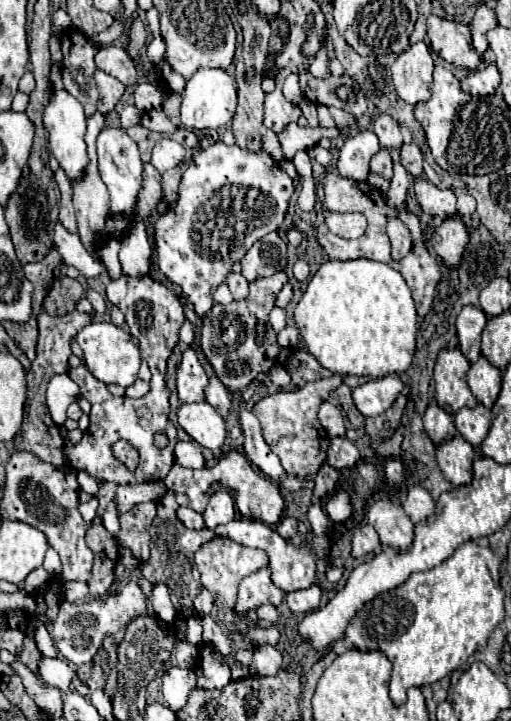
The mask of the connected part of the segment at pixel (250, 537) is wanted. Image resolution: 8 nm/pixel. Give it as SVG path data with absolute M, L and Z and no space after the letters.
M237 519L231 521L227 525L219 525L215 529L217 535L221 537L229 537L245 547L257 547L263 549L269 555L269 569L271 569L271 581L275 583L275 587L283 589L285 593L291 591L299 591L299 589L307 589L315 583L315 571L317 571L317 561L325 559L329 553L329 537L327 535L315 535L311 543L303 543L303 545L293 545L289 541L285 541L275 529L271 529L267 523L263 521L253 521L253 519Z

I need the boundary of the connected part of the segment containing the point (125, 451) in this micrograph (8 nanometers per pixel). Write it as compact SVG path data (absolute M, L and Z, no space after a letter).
M119 441L113 445L115 457L119 457L129 469L135 469L139 463L139 451L135 451L135 447L131 447L131 443L127 441Z

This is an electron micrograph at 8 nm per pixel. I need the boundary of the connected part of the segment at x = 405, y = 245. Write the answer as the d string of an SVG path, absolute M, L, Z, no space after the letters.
M388 217L386 232L389 235L389 241L391 241L391 257L395 261L403 259L411 251L411 247L413 247L411 233L409 233L407 225L397 217Z

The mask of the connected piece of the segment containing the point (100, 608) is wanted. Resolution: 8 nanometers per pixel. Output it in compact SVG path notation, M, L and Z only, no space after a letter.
M127 579L127 583L123 583L119 587L119 591L107 593L103 597L89 599L87 603L83 603L83 601L81 603L63 601L57 619L49 625L49 633L51 633L59 653L67 661L71 661L75 665L81 665L81 663L89 663L97 655L97 651L103 647L105 637L117 635L121 629L125 629L139 615L149 615L147 597L133 579Z

